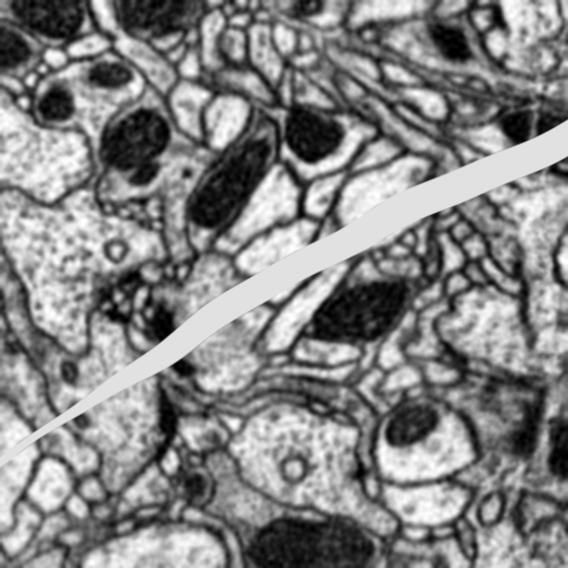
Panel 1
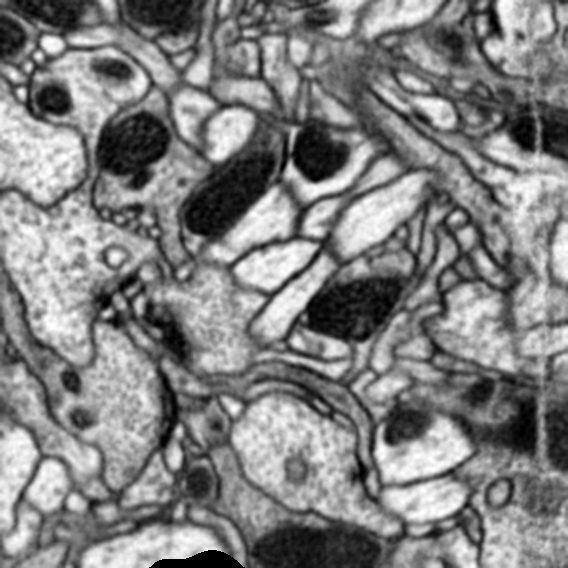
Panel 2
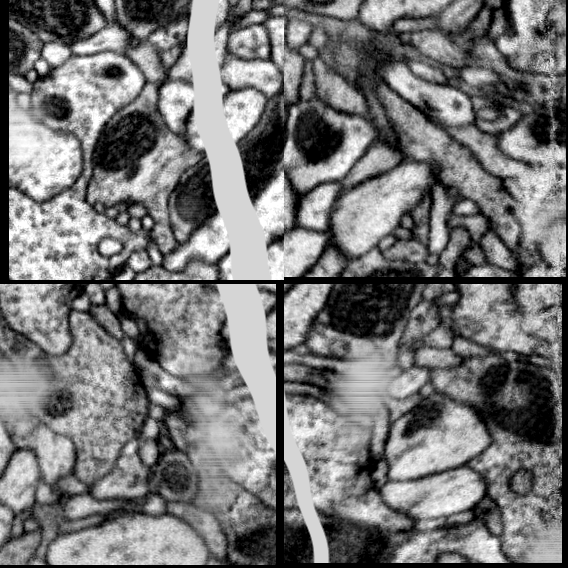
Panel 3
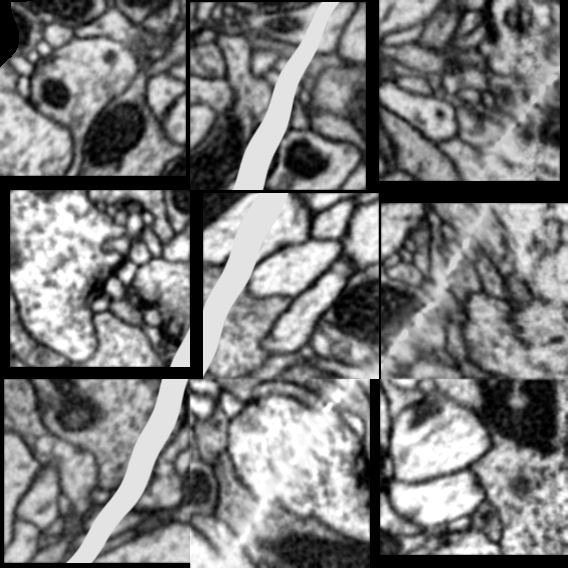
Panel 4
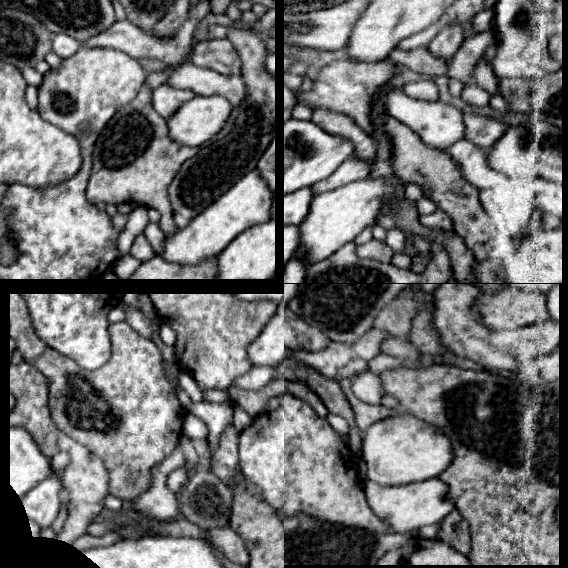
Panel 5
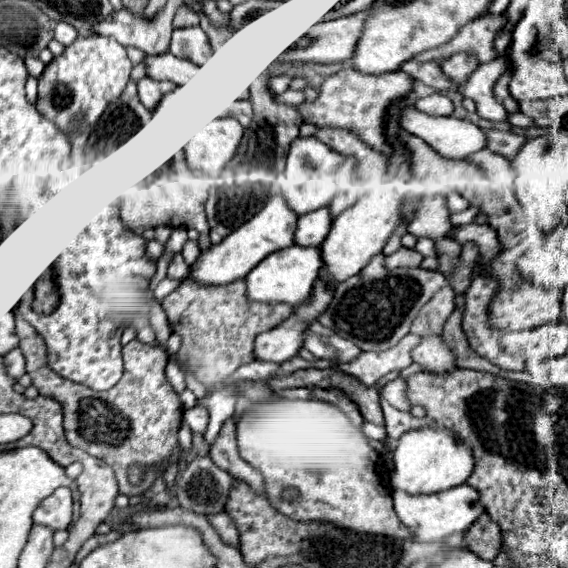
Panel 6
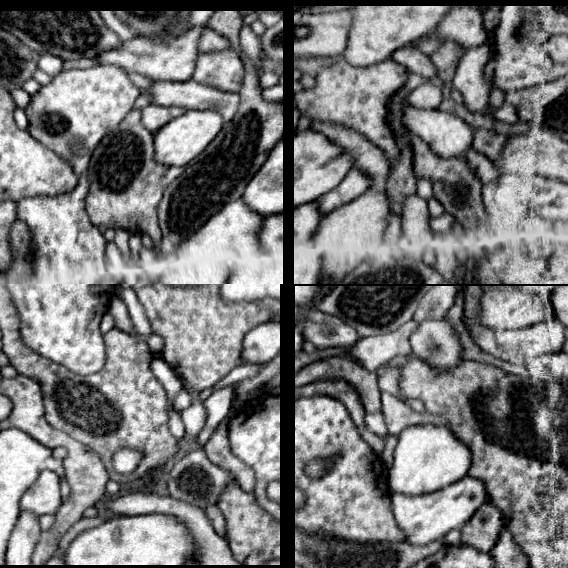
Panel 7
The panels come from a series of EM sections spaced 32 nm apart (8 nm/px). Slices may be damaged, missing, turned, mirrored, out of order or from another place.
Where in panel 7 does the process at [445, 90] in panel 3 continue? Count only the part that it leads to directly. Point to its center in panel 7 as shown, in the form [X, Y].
[446, 134]

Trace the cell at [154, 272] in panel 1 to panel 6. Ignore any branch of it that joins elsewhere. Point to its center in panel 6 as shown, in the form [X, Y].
[178, 270]

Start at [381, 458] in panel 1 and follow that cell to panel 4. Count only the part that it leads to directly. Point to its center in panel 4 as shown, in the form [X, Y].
[436, 438]

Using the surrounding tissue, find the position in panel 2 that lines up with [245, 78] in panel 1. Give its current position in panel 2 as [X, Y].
[258, 92]

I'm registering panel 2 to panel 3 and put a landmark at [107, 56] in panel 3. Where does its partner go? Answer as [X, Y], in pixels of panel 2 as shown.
[110, 52]

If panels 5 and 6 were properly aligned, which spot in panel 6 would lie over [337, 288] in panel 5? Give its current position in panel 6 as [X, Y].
[370, 304]

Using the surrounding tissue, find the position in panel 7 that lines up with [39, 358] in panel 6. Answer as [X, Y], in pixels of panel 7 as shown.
[14, 330]

